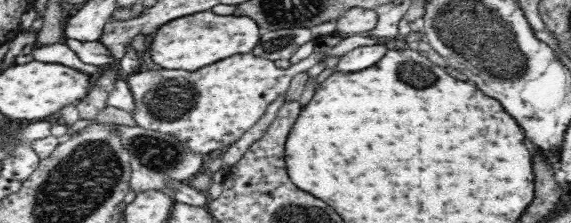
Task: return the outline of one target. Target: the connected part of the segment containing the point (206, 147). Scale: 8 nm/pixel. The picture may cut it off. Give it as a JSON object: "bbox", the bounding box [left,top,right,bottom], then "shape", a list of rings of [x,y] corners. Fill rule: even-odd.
{"bbox":[125,51,327,154],"shape":[[[313,51],[299,63],[291,65],[287,70],[277,68],[272,60],[245,52],[235,54],[227,60],[219,60],[207,68],[195,72],[167,69],[143,69],[131,75],[125,75],[125,81],[131,89],[135,108],[129,112],[137,126],[147,130],[155,130],[161,134],[171,135],[193,153],[209,154],[213,150],[225,150],[234,144],[265,114],[265,108],[289,88],[291,78],[299,72],[308,71],[315,64],[327,58],[324,52]]]}

